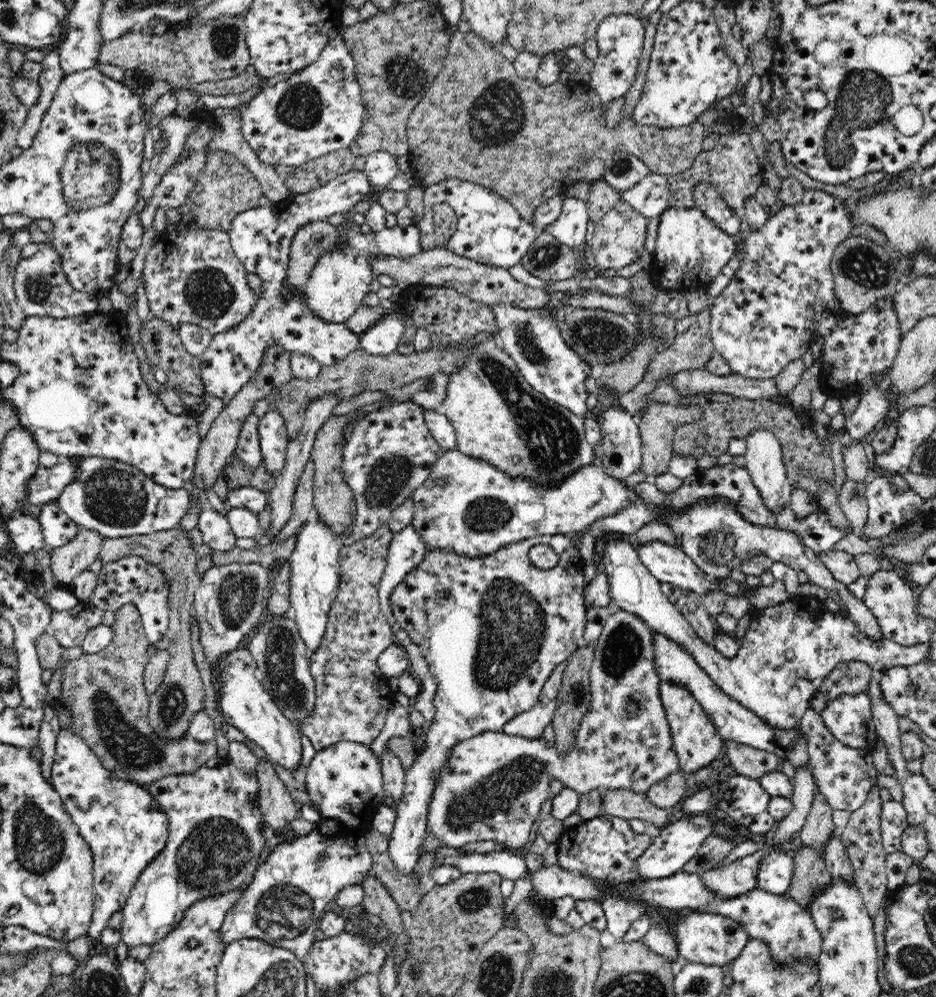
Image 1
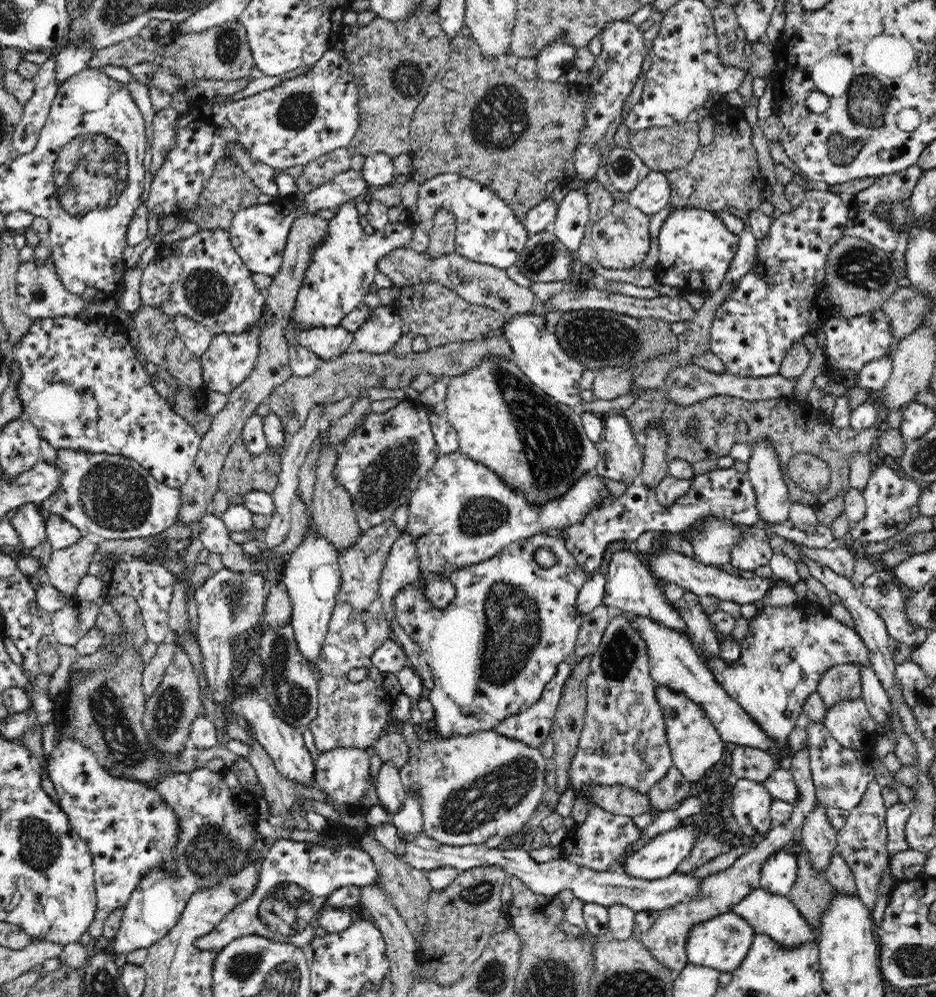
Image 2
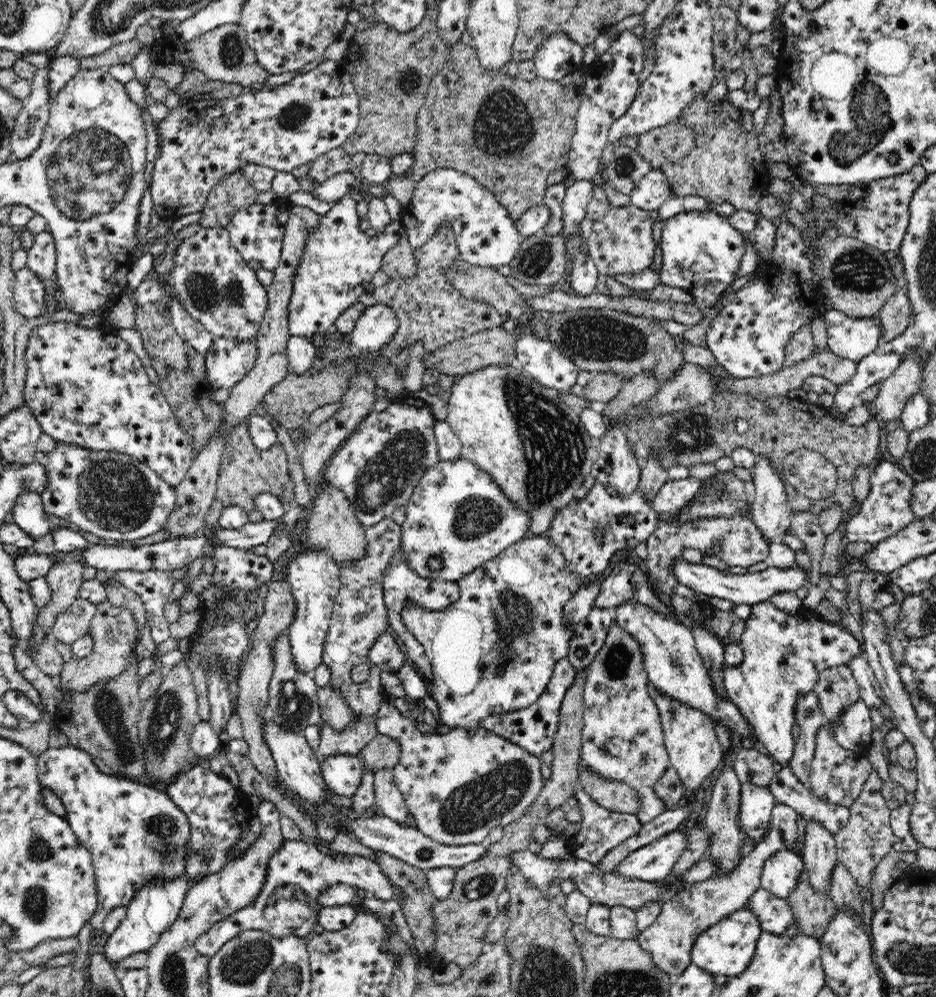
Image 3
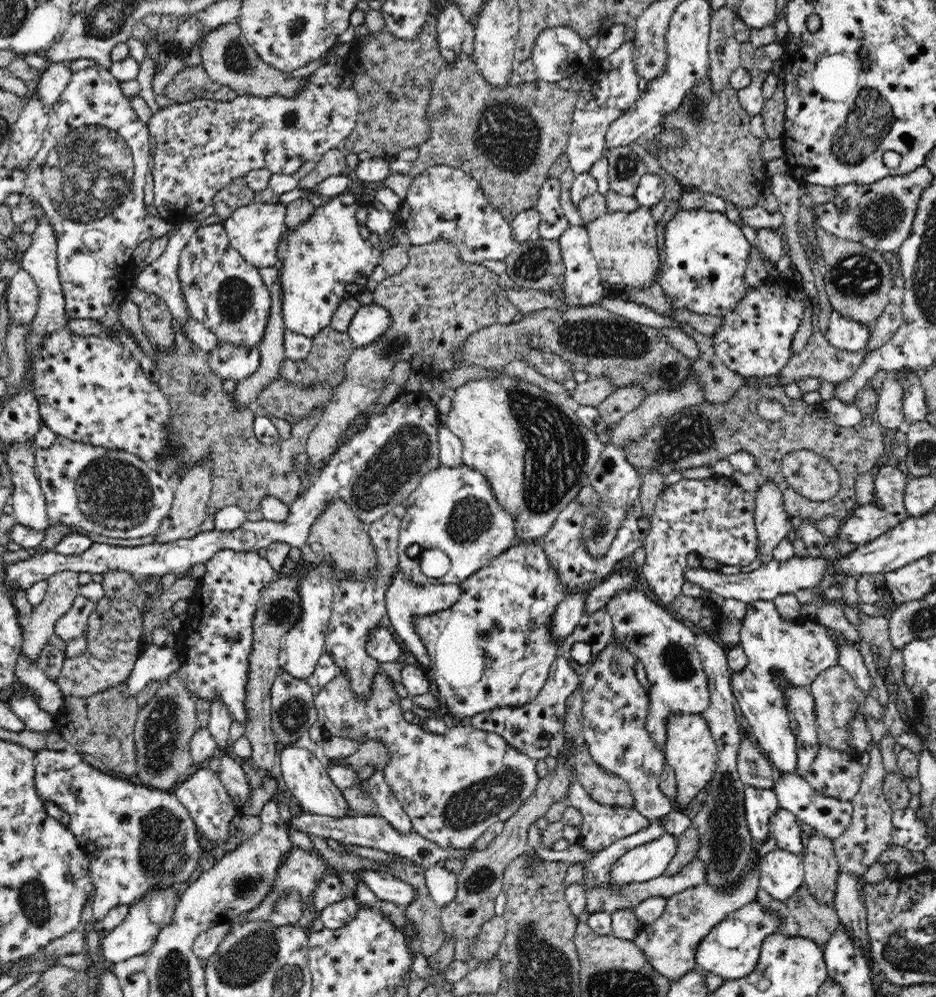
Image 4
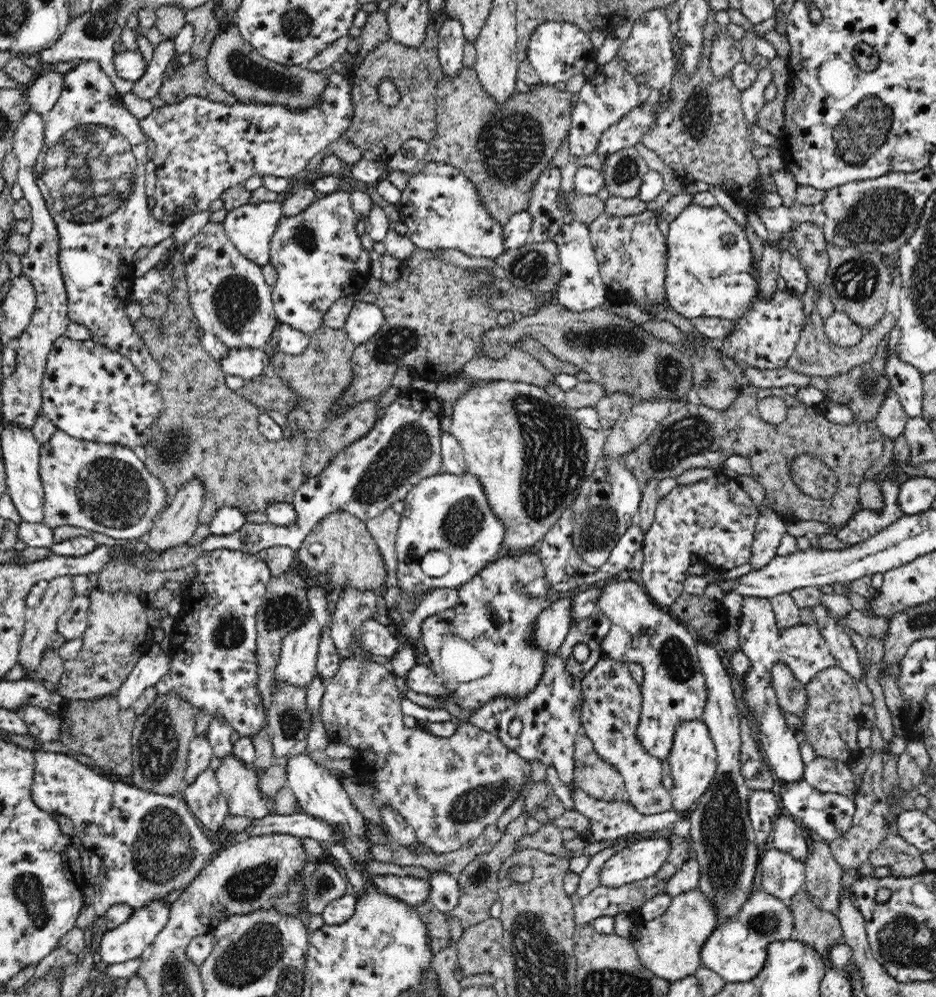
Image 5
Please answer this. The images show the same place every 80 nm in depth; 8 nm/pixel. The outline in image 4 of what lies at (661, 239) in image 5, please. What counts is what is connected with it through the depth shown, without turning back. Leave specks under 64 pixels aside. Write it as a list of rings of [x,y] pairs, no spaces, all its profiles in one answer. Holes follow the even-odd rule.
[[[639,207],[630,212],[610,211],[587,224],[590,250],[598,263],[603,282],[648,288],[658,278],[658,240],[651,210]]]

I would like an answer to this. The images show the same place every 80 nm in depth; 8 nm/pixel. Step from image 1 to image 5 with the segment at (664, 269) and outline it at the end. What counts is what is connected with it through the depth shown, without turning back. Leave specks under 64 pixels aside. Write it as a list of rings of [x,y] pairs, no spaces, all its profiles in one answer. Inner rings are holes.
[[[689,205],[682,210],[668,223],[666,253],[668,253],[664,276],[666,303],[688,319],[716,316],[736,320],[740,318],[740,314],[744,314],[744,310],[748,310],[750,302],[759,292],[759,284],[753,282],[751,275],[752,248],[749,238],[742,227],[718,205],[714,208]]]

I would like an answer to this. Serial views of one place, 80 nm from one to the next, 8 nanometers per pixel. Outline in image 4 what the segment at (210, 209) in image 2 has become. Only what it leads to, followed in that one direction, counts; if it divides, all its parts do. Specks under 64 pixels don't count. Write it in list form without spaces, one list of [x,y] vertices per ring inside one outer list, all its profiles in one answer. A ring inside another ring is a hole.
[[[243,176],[230,180],[214,194],[210,204],[215,208],[212,215],[217,216],[218,223],[222,224],[238,208],[254,203],[255,193],[256,191],[247,185]]]

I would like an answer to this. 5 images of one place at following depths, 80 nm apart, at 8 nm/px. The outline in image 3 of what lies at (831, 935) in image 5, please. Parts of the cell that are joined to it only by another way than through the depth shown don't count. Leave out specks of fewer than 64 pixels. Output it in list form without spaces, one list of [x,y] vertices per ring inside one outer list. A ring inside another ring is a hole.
[[[802,866],[802,873],[796,888],[786,900],[796,915],[800,932],[820,940],[828,929],[829,923],[834,919],[837,907],[829,892],[816,891],[812,887],[810,875],[805,866]]]

